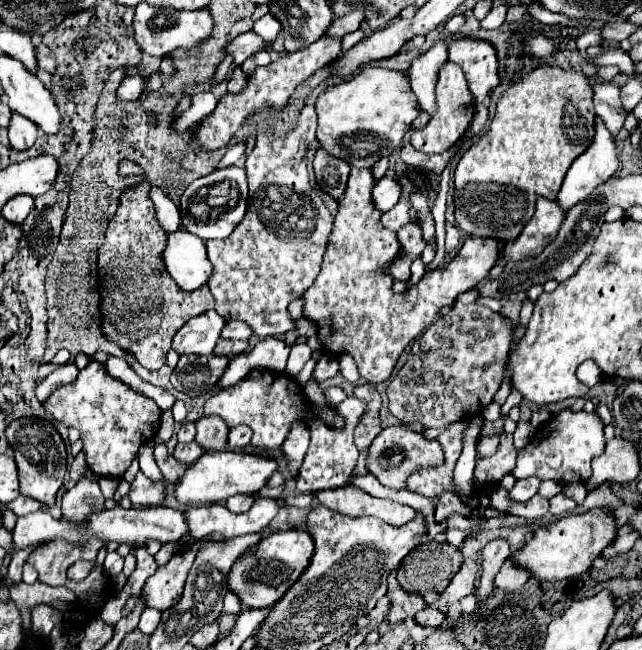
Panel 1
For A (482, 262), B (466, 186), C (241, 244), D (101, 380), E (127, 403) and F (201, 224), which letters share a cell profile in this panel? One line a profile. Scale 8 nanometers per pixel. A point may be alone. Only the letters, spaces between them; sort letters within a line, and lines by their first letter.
A
B
C
D E
F

